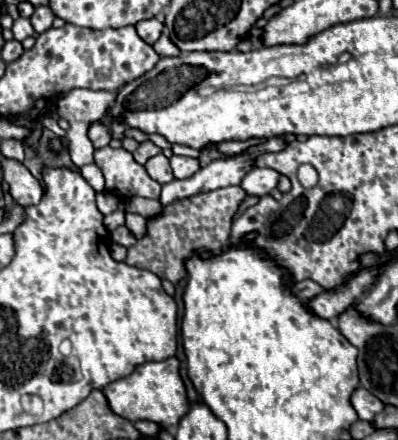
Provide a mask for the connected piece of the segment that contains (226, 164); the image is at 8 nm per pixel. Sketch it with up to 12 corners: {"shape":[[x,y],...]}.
{"shape":[[270,138],[162,186],[160,202],[240,184],[256,158],[286,148]]}

